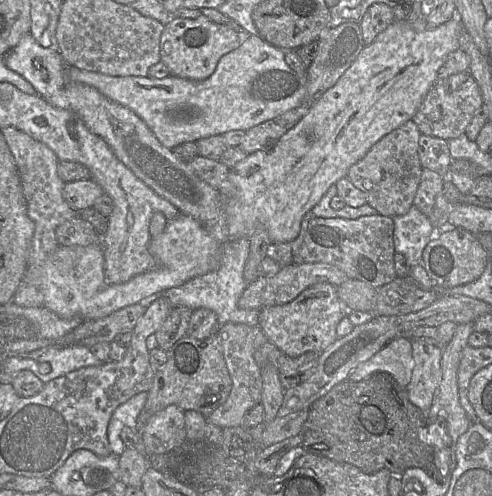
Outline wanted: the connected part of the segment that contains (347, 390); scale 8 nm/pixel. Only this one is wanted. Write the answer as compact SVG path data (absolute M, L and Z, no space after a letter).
M375 372L369 377L361 381L344 380L335 385L326 395L319 398L313 403L309 411L307 420L305 421L301 434L303 435L303 443L306 452L314 453L323 457L327 457L337 462L349 463L356 466L366 474L374 474L382 469L388 469L392 474L403 474L409 468L421 468L434 475L429 470L429 444L426 442L429 438L429 423L427 412L422 411L419 407L414 405L408 397L406 388L401 387L395 378L387 372Z

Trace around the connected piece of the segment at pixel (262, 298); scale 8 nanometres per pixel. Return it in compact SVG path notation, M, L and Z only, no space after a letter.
M317 262L297 265L295 263L283 267L276 275L271 277L259 276L248 285L241 295L238 306L244 310L262 310L266 307L283 305L292 302L304 290L318 283L327 282L336 287L349 280L341 269L334 265Z

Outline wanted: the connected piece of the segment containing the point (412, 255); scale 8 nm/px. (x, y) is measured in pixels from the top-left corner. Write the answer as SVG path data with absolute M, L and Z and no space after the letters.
M414 204L405 215L394 216L394 248L403 254L411 266L410 277L420 287L433 289L423 262L423 251L436 234L429 218Z

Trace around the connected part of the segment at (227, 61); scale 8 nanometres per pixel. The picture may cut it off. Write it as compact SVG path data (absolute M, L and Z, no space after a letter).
M250 35L238 48L222 56L213 74L201 81L178 76L167 76L162 79L149 76L109 76L70 65L66 66L66 76L72 82L94 87L109 100L129 108L168 149L185 142L196 142L209 136L222 135L232 130L246 132L299 106L305 96L307 84L306 73L297 73L291 69L285 61L283 51L256 35Z

